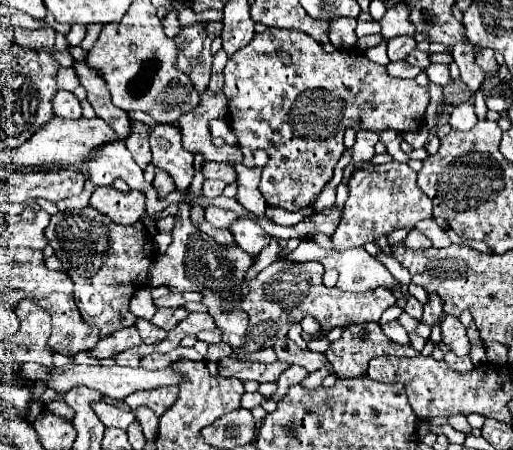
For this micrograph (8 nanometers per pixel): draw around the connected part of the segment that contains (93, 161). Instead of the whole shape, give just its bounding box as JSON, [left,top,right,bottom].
[83,140,181,222]

